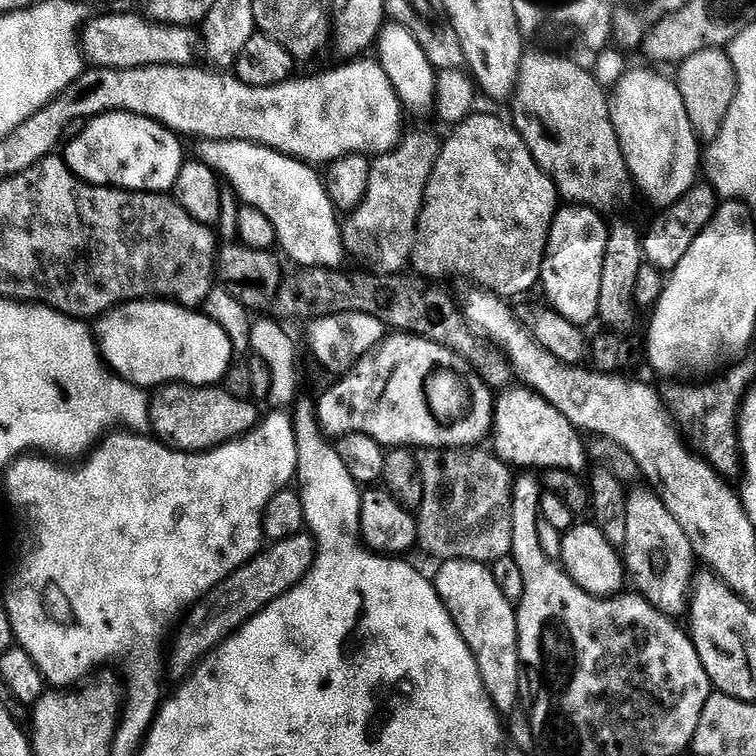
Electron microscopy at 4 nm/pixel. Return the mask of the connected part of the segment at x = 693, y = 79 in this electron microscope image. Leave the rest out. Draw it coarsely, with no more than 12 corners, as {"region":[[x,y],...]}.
{"region":[[729,53],[679,61],[676,88],[697,137],[711,142],[737,94]]}

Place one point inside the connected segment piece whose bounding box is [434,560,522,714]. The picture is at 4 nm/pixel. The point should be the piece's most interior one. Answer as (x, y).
(479, 607)

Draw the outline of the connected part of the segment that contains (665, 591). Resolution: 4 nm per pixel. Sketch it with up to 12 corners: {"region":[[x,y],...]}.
{"region":[[655,491],[627,493],[625,569],[678,618],[696,555]]}

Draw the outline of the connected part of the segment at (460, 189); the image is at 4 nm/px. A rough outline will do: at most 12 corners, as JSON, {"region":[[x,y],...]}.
{"region":[[511,123],[443,141],[411,267],[540,283],[556,183]]}

